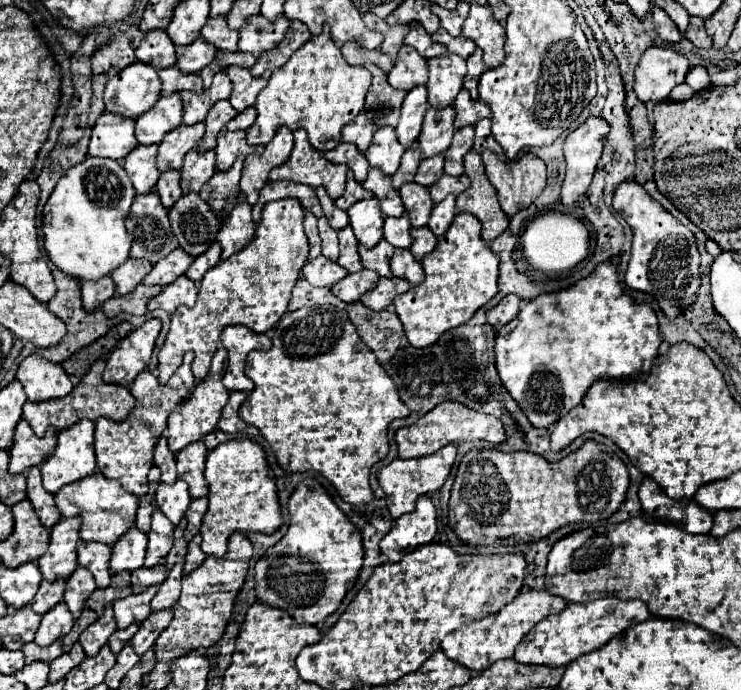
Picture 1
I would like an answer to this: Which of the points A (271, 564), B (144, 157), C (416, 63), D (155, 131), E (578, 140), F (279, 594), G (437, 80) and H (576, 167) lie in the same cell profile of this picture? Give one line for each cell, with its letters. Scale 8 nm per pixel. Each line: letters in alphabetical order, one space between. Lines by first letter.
A F
B
C
D
E H
G

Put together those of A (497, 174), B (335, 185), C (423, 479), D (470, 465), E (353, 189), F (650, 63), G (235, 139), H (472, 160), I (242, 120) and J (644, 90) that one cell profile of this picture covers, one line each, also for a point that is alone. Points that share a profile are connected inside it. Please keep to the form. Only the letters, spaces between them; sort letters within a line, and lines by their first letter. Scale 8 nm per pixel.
A
B
C
D
E
F J
G
H
I

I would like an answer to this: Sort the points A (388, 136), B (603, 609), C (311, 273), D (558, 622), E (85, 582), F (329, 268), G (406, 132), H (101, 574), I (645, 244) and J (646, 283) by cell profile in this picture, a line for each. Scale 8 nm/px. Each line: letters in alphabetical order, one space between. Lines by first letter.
A
B D
C F
E
G
H
I J

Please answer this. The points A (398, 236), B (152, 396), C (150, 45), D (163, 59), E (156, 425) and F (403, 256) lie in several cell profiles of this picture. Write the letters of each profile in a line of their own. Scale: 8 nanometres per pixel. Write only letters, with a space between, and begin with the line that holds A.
A
B E
C D
F

